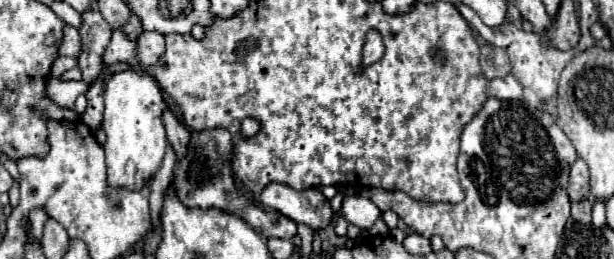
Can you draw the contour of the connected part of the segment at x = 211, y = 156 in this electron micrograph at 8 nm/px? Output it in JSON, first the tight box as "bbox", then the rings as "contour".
{"bbox":[170,129,296,239],"contour":[[[202,129],[192,131],[186,155],[176,163],[174,175],[170,181],[172,191],[186,207],[198,207],[198,209],[220,209],[224,213],[236,215],[242,221],[246,221],[250,227],[260,229],[262,235],[268,237],[280,237],[290,239],[296,235],[296,223],[282,213],[274,209],[264,209],[254,205],[236,185],[234,171],[232,171],[232,159],[234,159],[234,143],[228,129]]]}

